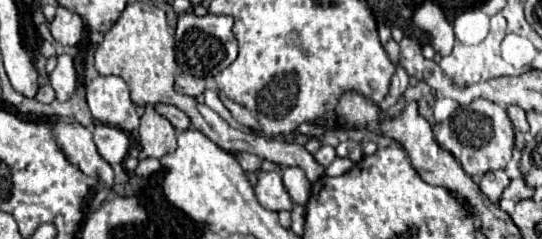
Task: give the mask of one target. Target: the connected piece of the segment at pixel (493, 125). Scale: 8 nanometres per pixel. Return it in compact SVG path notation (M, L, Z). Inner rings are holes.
M476 98L468 106L456 108L456 112L442 124L438 124L436 142L448 150L472 178L482 178L486 172L504 170L512 158L514 128L506 110L486 98Z

